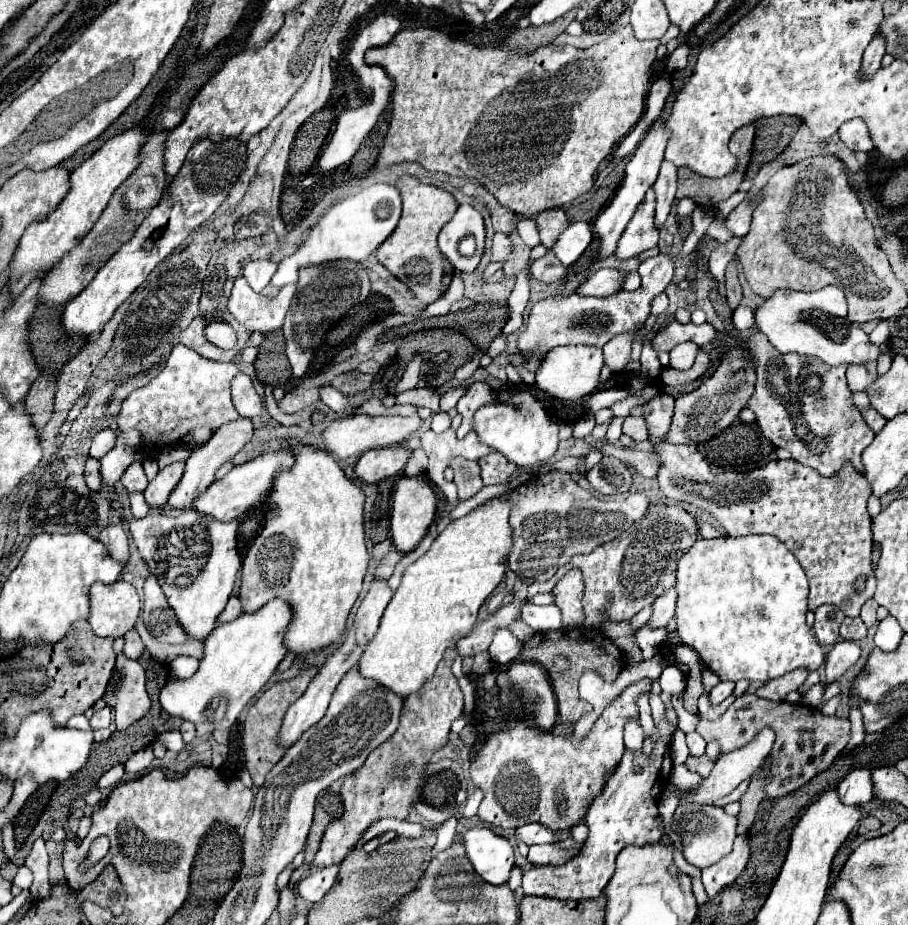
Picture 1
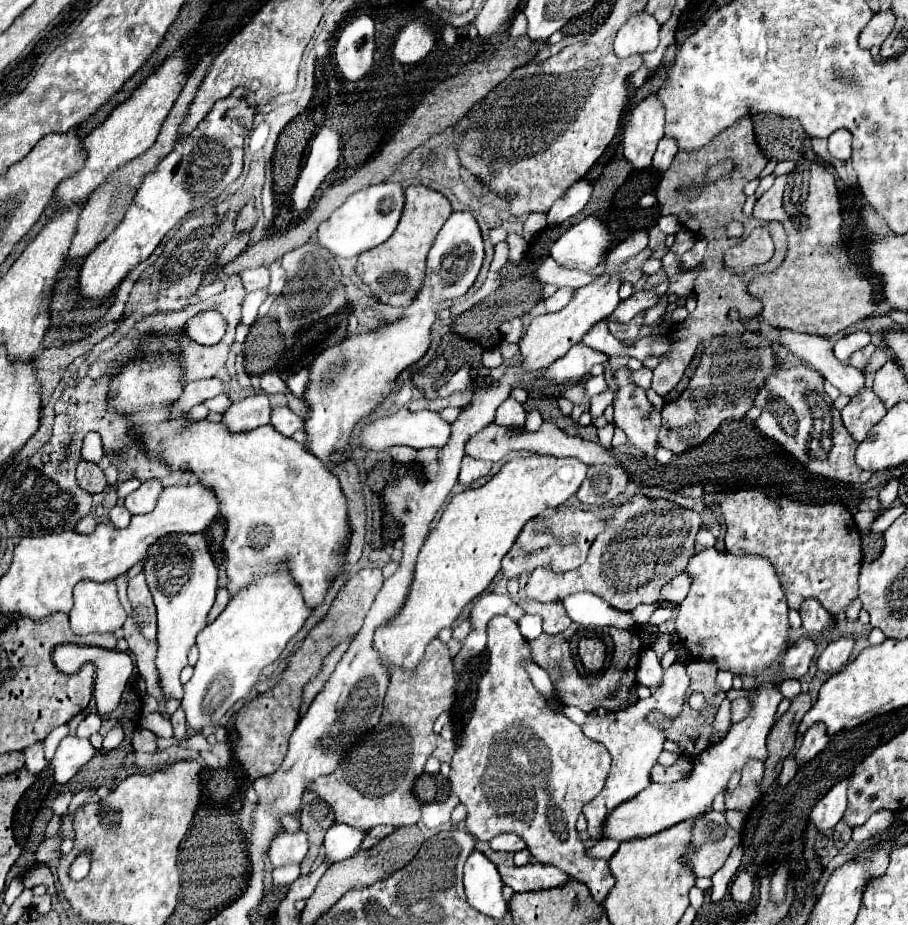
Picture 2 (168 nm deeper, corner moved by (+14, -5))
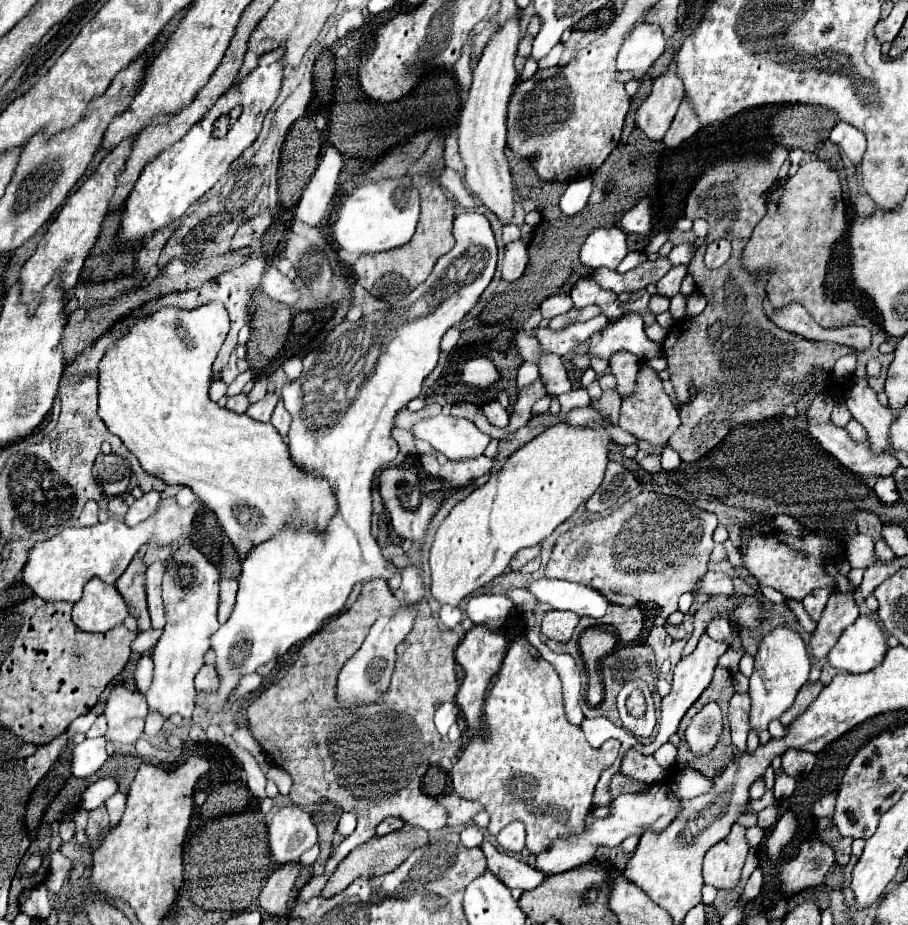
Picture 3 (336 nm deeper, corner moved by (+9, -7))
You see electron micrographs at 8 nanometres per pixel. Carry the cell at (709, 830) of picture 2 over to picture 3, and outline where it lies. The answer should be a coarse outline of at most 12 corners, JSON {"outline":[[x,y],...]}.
{"outline":[[746,828],[730,834],[706,852],[704,882],[734,890],[746,854]]}

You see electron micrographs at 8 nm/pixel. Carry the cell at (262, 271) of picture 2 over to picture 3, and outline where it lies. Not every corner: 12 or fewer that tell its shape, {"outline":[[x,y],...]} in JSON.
{"outline":[[274,266],[260,288],[278,302],[294,306],[302,292]]}

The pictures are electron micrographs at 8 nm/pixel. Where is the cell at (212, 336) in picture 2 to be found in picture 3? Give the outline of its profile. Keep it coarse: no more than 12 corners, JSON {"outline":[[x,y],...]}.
{"outline":[[164,306],[98,364],[98,414],[240,558],[338,502],[210,400],[230,320]]}

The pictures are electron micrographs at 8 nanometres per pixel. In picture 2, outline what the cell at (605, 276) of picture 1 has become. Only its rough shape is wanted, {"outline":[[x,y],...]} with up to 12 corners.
{"outline":[[559,288],[545,300],[547,312],[557,312],[571,302],[575,288]]}

